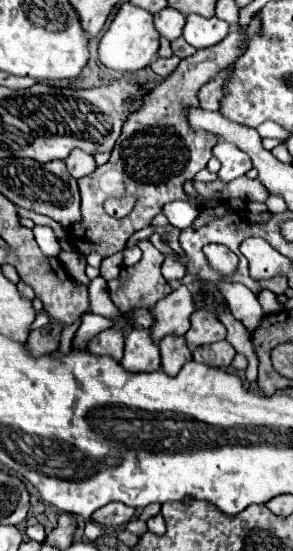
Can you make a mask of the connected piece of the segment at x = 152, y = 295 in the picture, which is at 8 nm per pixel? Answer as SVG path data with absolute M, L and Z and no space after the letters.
M147 239L139 243L139 249L143 251L141 261L125 267L117 279L109 281L111 301L115 301L123 313L133 313L139 307L153 307L159 299L171 293L161 275L163 253Z

